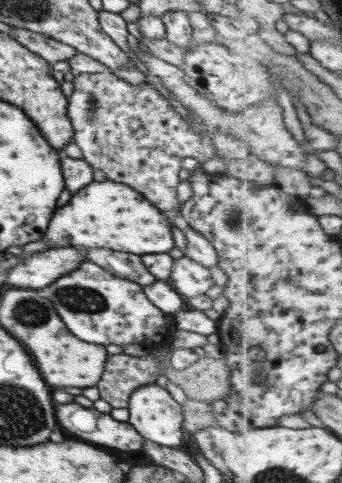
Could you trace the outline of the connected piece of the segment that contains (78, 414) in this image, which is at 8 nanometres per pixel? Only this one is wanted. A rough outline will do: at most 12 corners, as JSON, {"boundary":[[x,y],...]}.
{"boundary":[[59,404],[61,428],[85,442],[135,452],[144,438],[127,421]]}

